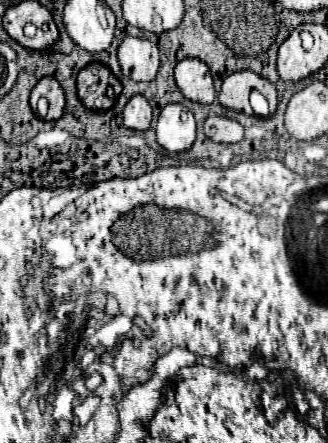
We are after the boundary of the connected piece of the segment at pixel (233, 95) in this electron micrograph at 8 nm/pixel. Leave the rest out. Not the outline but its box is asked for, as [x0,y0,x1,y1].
[218,71,276,115]

